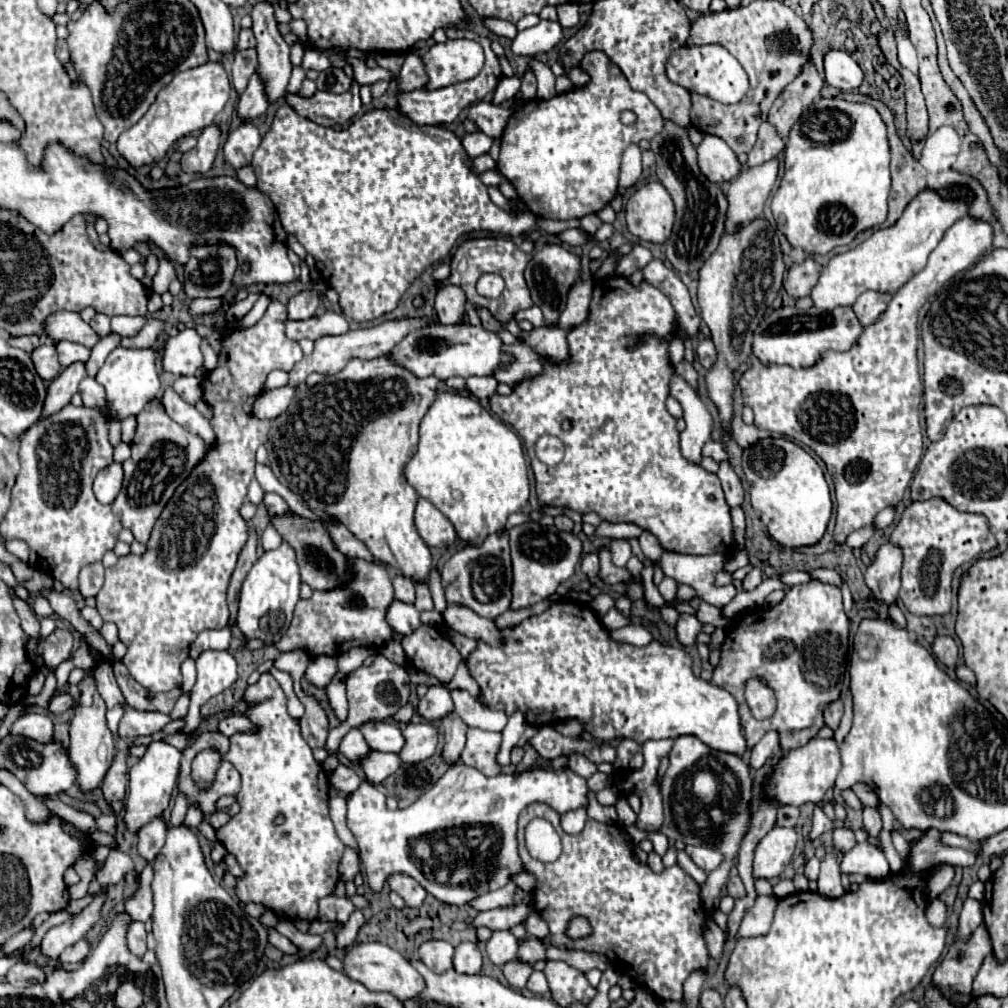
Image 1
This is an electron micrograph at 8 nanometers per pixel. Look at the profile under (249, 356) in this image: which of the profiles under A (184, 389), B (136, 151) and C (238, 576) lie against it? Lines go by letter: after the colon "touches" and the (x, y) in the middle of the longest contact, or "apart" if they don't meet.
A: touches (202, 389)
B: apart
C: touches (232, 574)

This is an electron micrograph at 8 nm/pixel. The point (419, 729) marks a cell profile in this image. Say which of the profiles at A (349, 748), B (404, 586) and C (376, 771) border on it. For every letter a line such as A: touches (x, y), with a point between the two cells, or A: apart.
A: apart
B: apart
C: touches (401, 759)

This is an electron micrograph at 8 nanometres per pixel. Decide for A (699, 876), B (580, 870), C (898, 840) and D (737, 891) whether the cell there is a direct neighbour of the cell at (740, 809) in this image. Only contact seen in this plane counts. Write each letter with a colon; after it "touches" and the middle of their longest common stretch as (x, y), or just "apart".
A: touches (705, 880)
B: touches (701, 900)
C: apart
D: touches (726, 882)

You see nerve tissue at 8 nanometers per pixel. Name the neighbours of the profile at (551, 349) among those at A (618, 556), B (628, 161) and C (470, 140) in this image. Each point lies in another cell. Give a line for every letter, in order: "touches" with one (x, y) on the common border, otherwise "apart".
A: apart
B: apart
C: apart

